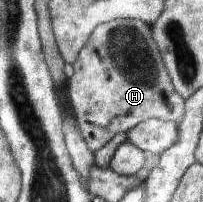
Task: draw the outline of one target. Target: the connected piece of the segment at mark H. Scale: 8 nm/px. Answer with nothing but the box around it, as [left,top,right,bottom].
[68,20,185,153]

